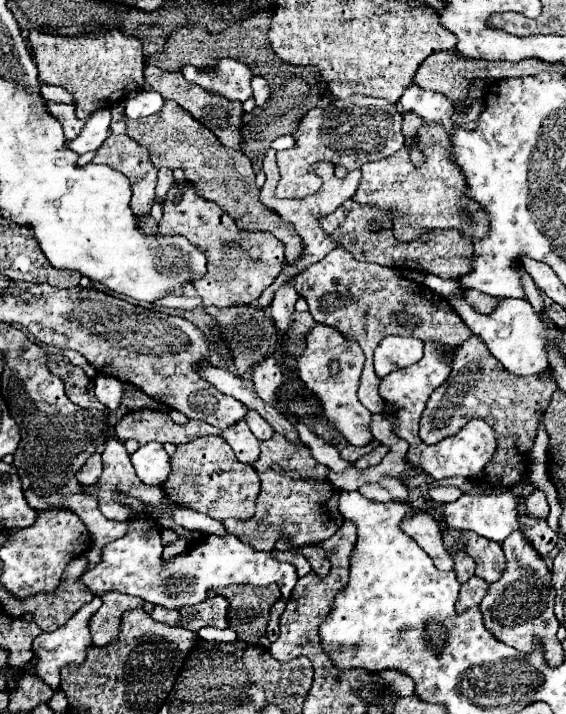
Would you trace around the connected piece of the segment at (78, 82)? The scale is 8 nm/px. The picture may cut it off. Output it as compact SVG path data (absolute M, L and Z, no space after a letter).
M32 30L28 38L40 80L66 88L74 96L76 116L80 120L88 120L98 108L112 108L114 104L124 102L130 92L140 90L144 84L142 44L118 30L96 30L82 36L58 36Z

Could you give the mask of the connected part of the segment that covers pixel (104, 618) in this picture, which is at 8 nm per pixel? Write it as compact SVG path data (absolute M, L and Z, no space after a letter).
M106 592L100 598L102 598L102 606L92 616L92 622L88 622L94 646L106 646L108 642L112 642L120 630L122 612L138 606L142 608L144 604L144 600L122 592Z

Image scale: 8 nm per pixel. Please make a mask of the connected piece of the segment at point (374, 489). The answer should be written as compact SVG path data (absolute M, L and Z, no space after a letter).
M366 482L358 488L358 492L362 492L368 500L372 502L392 502L392 494L390 492L384 492L384 488L380 488L380 484L372 484L372 482Z

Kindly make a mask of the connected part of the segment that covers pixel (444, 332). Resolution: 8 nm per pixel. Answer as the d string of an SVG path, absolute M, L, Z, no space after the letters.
M344 248L332 250L326 258L298 274L294 288L308 302L318 324L336 328L356 340L364 350L366 360L372 360L378 342L390 334L448 344L448 348L456 348L472 336L472 330L460 320L460 316L456 316L446 298L434 294L422 284L396 276L392 268L358 262Z

